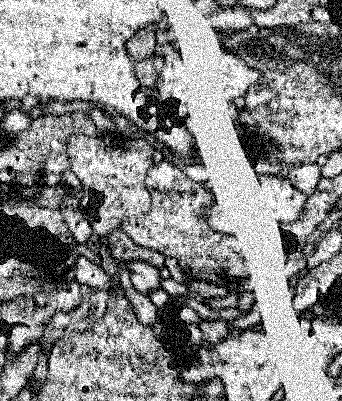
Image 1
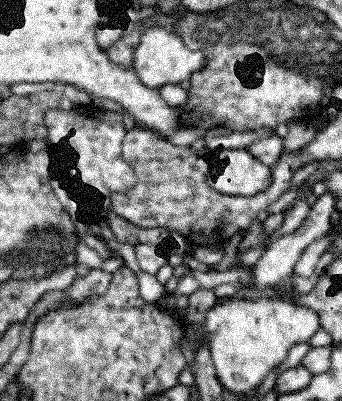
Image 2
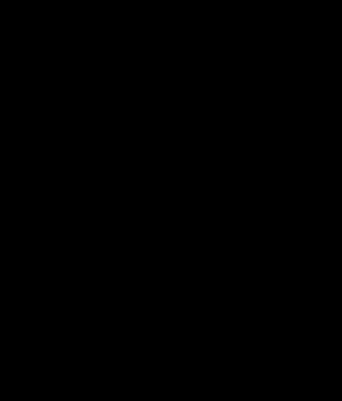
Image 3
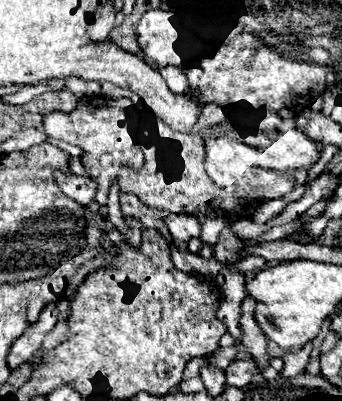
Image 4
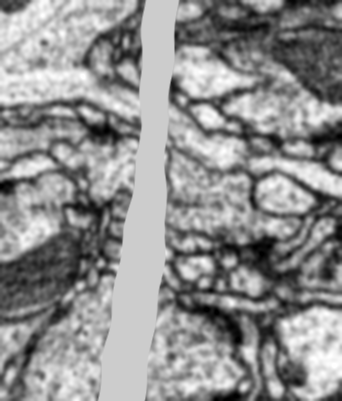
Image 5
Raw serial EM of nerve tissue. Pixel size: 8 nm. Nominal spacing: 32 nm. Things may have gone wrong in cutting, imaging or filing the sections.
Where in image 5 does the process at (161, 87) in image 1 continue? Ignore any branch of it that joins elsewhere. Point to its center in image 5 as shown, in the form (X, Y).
(201, 72)

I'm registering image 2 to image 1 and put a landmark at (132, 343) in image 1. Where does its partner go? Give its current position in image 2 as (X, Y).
(133, 316)

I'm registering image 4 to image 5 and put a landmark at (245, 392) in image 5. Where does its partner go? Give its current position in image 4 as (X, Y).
(228, 343)

